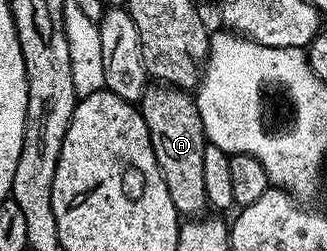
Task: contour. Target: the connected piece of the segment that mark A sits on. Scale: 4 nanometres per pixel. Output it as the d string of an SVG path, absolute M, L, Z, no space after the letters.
M159 83L154 87L147 89L137 108L145 119L145 127L149 127L153 155L165 179L165 187L169 187L169 199L173 199L173 207L184 218L191 219L208 208L202 157L209 142L203 130L194 96L190 92L172 88L167 84Z

